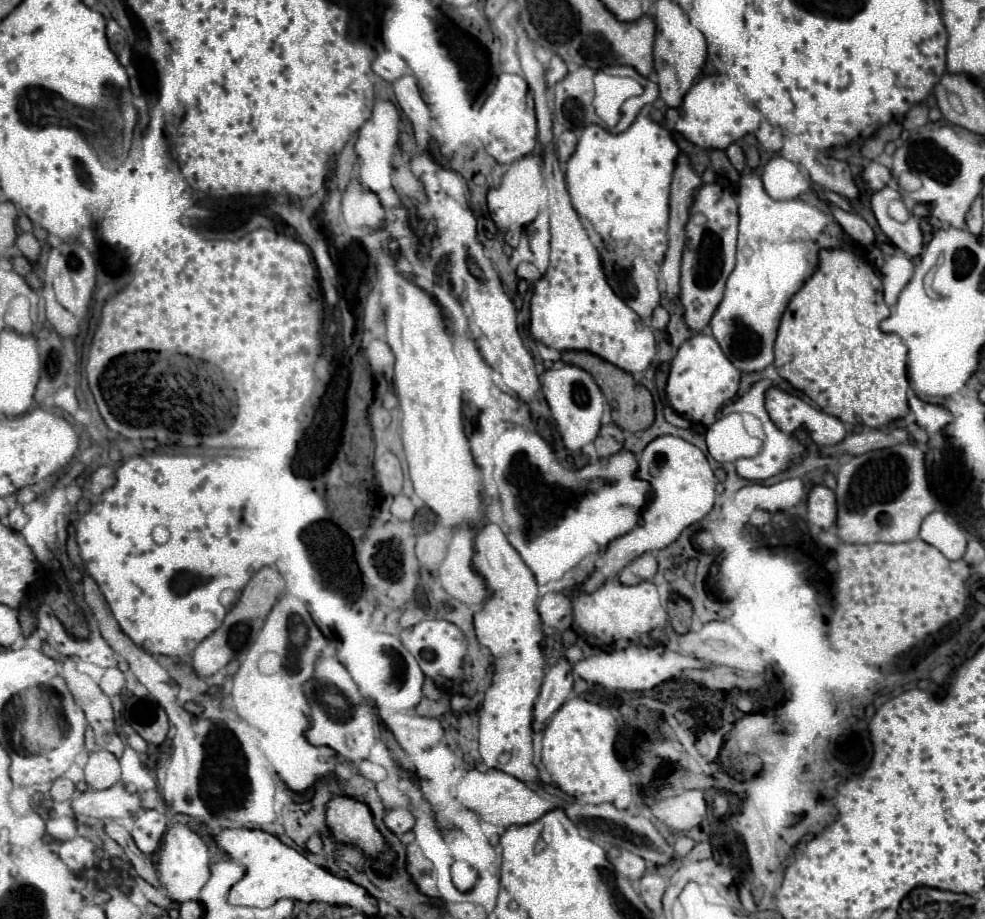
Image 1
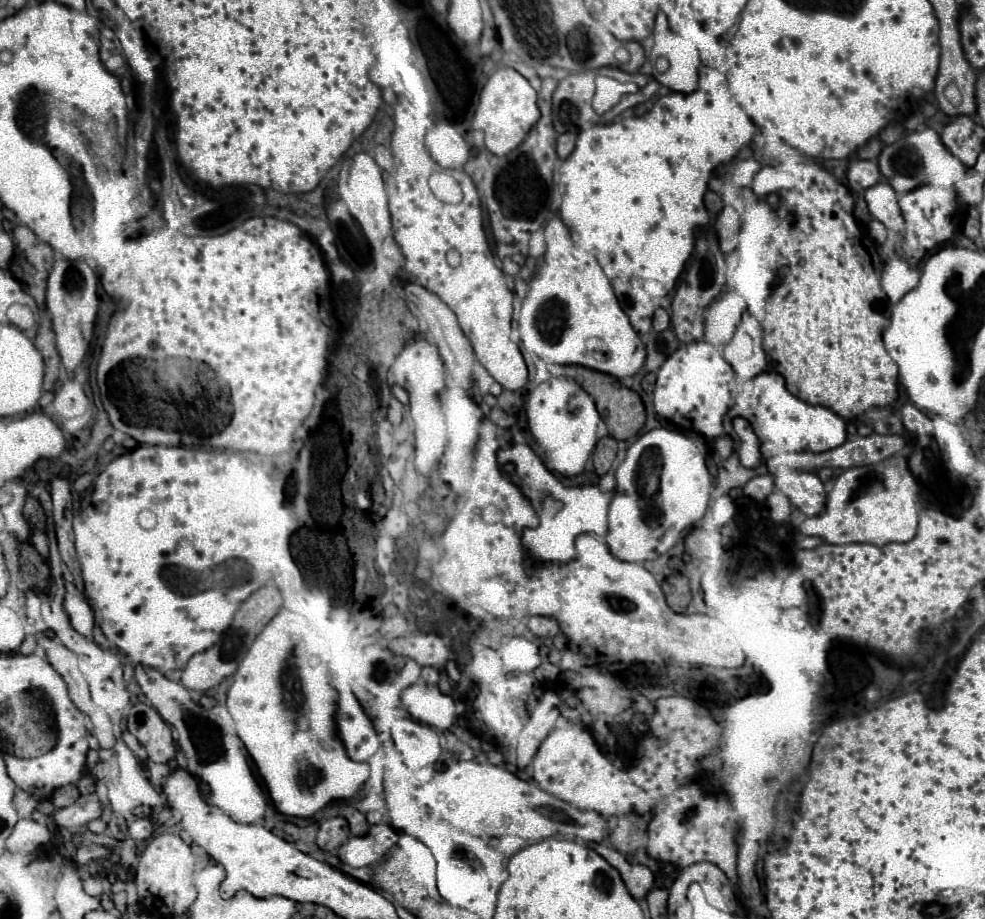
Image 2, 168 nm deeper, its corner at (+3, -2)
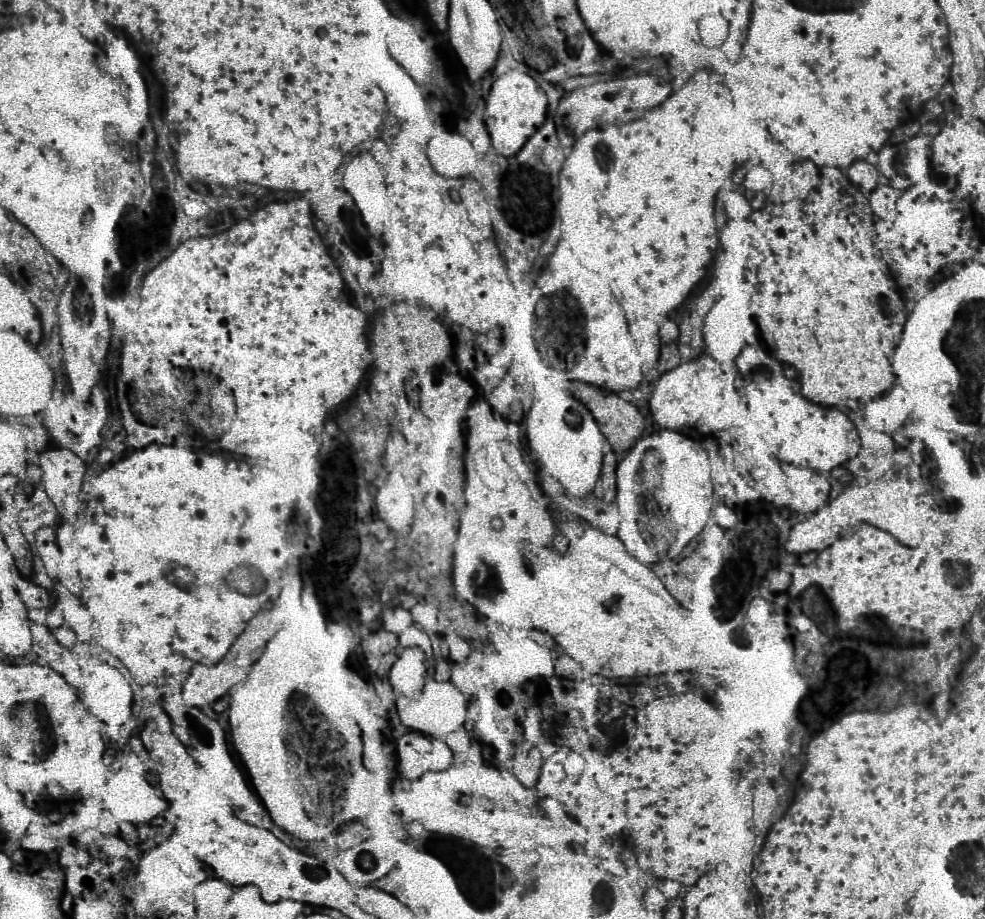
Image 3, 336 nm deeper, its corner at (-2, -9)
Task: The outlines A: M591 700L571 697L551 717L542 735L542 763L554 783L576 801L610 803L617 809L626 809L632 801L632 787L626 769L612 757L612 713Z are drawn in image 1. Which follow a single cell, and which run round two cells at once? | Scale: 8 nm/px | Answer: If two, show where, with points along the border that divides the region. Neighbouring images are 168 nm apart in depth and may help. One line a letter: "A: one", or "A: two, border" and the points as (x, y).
A: one

